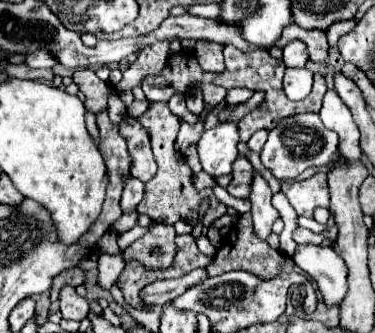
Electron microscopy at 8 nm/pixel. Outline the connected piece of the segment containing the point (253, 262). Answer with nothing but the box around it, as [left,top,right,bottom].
[206,213,296,279]

